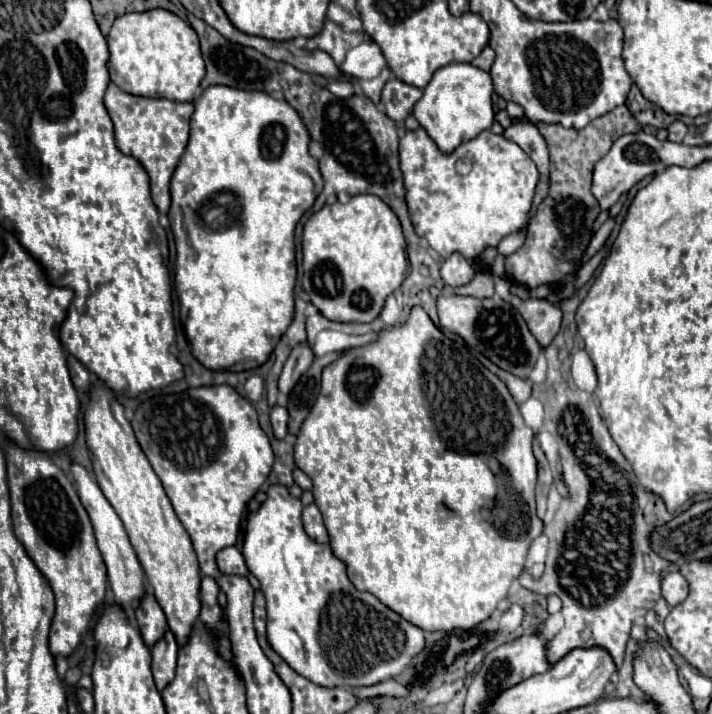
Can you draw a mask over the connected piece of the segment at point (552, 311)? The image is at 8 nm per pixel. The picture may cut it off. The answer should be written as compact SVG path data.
M516 299L514 307L522 313L538 343L546 347L560 329L562 309L548 299Z

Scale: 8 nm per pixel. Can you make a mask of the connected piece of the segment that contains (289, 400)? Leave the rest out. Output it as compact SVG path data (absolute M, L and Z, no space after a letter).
M328 353L322 357L316 357L310 365L310 369L300 377L300 381L294 385L294 389L286 397L286 409L290 413L288 431L292 435L298 433L302 421L310 413L310 407L314 405L318 391L320 391L320 373L326 365L330 365L334 359L338 359L340 353Z

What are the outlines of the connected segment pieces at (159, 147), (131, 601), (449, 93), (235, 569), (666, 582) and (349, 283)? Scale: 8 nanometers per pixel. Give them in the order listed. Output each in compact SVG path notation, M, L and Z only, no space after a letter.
M110 83L106 89L104 105L112 117L116 145L122 153L136 157L146 173L150 175L150 191L154 205L164 215L170 207L170 177L176 169L180 155L184 153L190 139L190 117L194 113L192 103L178 103L170 99L150 99L122 91L118 85Z
M72 463L70 471L72 471L72 477L74 477L78 497L80 497L82 505L86 507L86 511L90 515L94 535L96 535L96 541L98 541L98 549L100 549L100 553L104 557L104 563L106 563L106 569L108 569L108 581L110 581L112 591L116 595L116 603L122 605L124 609L136 609L136 605L140 601L140 595L144 593L144 571L142 571L140 561L138 561L138 557L136 557L136 553L130 545L126 529L124 529L120 517L116 515L114 507L108 503L108 499L100 491L96 479L80 463Z
M450 63L440 67L426 85L422 99L414 105L414 117L444 153L452 153L460 143L490 129L494 121L492 91L492 77L486 71L470 63Z
M236 545L224 547L222 551L218 551L218 553L216 553L216 563L218 563L218 569L220 569L222 573L226 573L226 575L242 575L242 577L246 577L246 579L250 581L250 585L252 585L256 591L260 589L258 579L248 571L248 567L246 567L246 563L244 563L244 557L242 557L242 553L240 553L240 549L238 549Z
M672 571L662 579L662 597L670 607L682 603L688 595L688 583L680 571Z
M354 195L348 203L324 205L304 225L304 291L318 311L332 321L370 323L408 271L406 239L400 221L376 195Z

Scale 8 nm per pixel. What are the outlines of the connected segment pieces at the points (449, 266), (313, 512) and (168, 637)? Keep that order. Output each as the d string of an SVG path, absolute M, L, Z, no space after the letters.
M458 253L450 255L448 259L444 259L444 263L440 265L440 275L444 279L446 285L450 287L458 287L458 285L466 285L472 277L474 277L474 269L472 265Z
M310 503L308 507L304 507L304 531L308 533L310 539L318 541L318 543L328 543L330 541L330 535L324 527L324 521L322 521L322 515L318 511L318 507L314 503Z
M168 629L158 643L152 647L152 673L156 687L162 691L172 679L174 679L174 669L176 669L176 653L178 653L178 643L174 633Z

